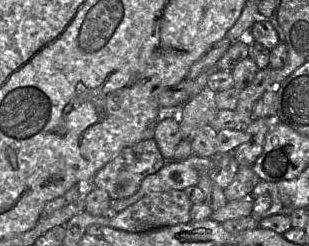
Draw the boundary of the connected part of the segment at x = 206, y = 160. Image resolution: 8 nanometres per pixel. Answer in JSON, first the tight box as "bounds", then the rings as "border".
{"bounds":[109,155,214,213],"border":[[[191,155],[183,161],[167,161],[160,170],[143,179],[134,195],[121,200],[111,199],[109,206],[119,213],[150,193],[197,186],[200,177],[210,174],[213,168],[214,162],[210,157]]]}

